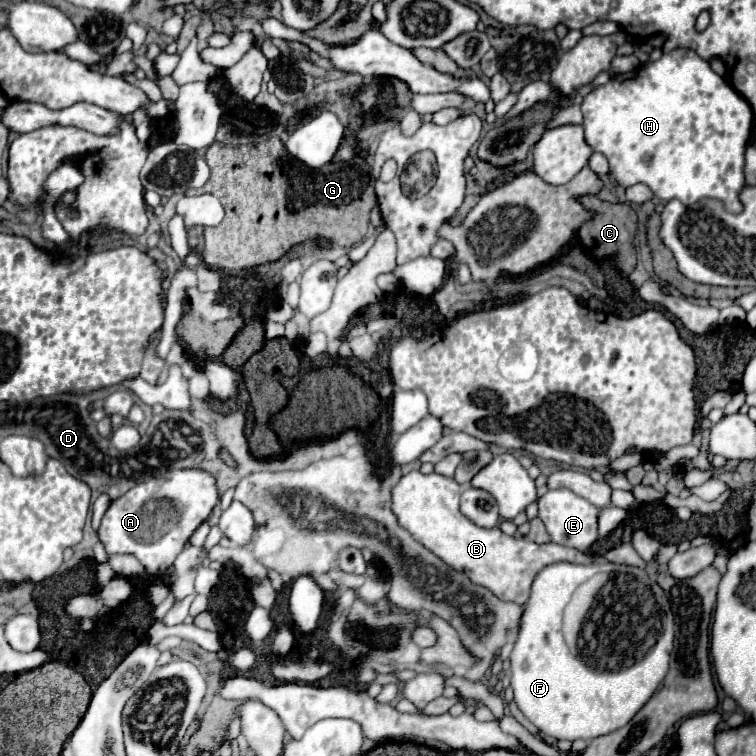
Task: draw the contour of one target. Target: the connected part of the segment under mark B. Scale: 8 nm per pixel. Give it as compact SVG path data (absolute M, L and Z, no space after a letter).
M412 470L404 474L400 482L394 486L392 510L398 518L398 524L404 526L420 544L424 544L450 568L464 572L474 584L488 588L500 600L526 604L536 574L550 564L590 564L590 556L582 554L576 548L560 546L554 542L540 546L526 538L506 536L504 532L500 532L500 528L488 530L476 526L458 510L458 496L462 494L462 490L462 484L442 474L422 474L418 470Z

